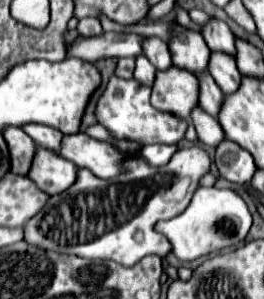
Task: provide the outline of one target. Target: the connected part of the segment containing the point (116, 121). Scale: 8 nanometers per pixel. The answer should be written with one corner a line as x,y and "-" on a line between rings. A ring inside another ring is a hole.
110,76
106,90
96,102
94,114
98,124
102,124
114,140
130,140
142,146
144,144
178,144
184,138
186,126
188,126
188,124
182,124
182,120
156,110
150,104
150,86
144,86
134,78
124,80
118,76

